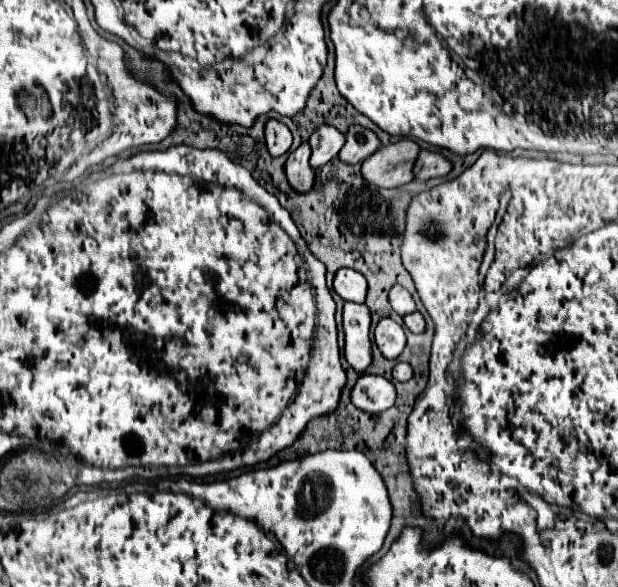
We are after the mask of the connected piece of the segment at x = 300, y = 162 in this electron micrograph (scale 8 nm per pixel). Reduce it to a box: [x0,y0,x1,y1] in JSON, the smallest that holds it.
[285,143,315,193]

